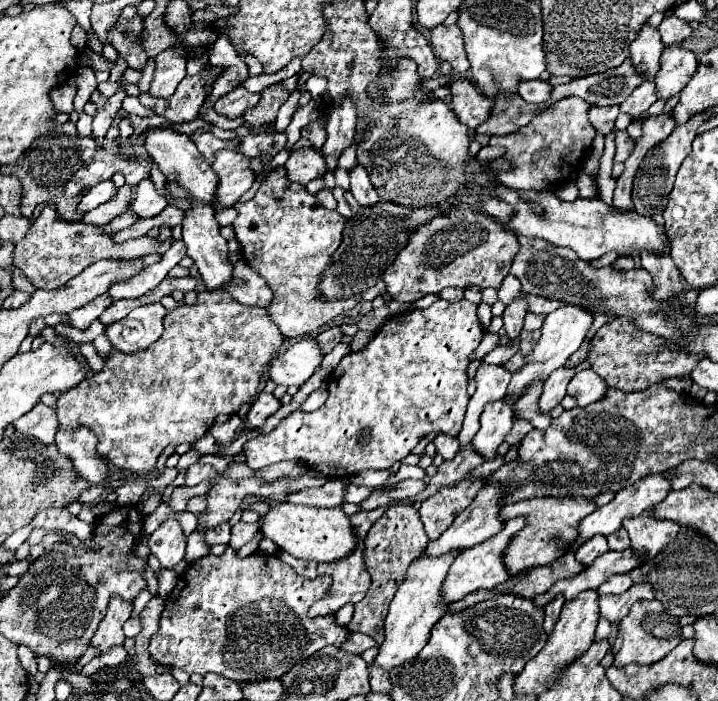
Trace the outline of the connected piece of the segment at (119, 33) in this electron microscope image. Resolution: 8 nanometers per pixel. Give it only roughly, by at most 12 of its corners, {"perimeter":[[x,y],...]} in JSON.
{"perimeter":[[127,5],[107,31],[109,43],[133,69],[143,69],[145,29],[135,5]]}

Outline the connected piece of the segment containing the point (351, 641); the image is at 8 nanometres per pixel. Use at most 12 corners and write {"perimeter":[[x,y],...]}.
{"perimeter":[[349,633],[341,649],[361,655],[375,647],[371,637],[363,633]]}

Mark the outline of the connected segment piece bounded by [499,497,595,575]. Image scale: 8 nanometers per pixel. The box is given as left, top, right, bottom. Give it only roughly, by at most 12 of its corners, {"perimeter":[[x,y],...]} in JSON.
{"perimeter":[[583,499],[503,505],[499,519],[525,519],[503,563],[511,575],[549,565],[595,511]]}

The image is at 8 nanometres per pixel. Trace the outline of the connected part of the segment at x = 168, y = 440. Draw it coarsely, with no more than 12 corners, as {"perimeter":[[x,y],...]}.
{"perimeter":[[227,291],[165,315],[57,399],[115,469],[153,471],[253,403],[283,335]]}

